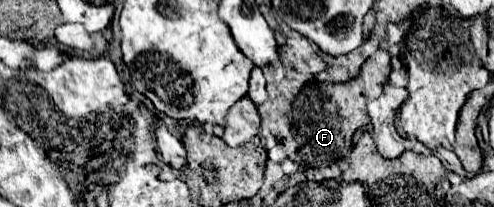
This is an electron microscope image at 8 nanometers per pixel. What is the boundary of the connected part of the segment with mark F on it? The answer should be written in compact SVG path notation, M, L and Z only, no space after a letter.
M382 46L362 64L358 78L350 82L308 82L294 100L294 122L290 134L286 136L286 140L282 140L288 150L288 158L304 168L322 168L344 158L352 148L352 134L370 122L366 104L382 94L382 88L388 82L391 70L390 56Z

